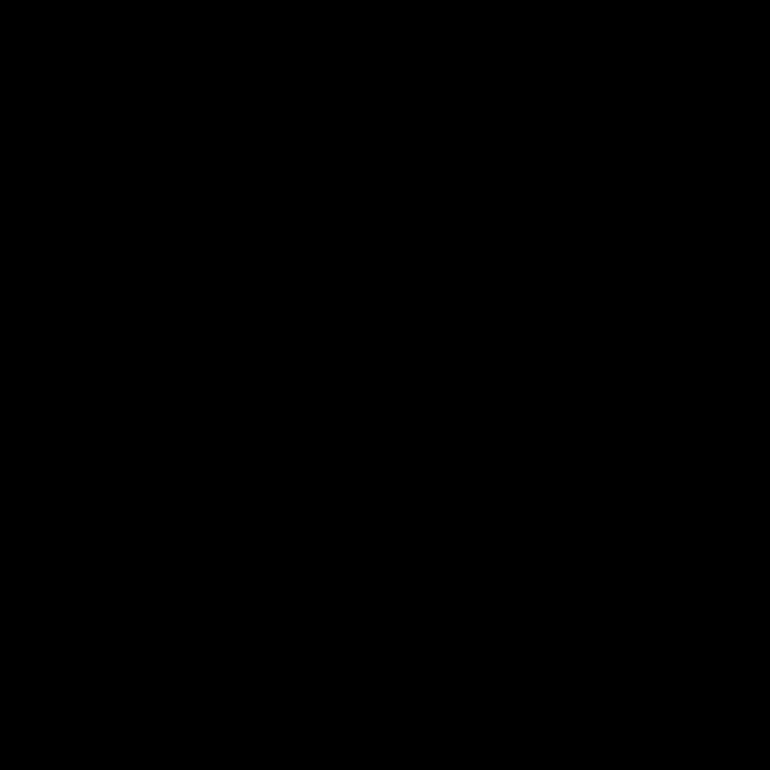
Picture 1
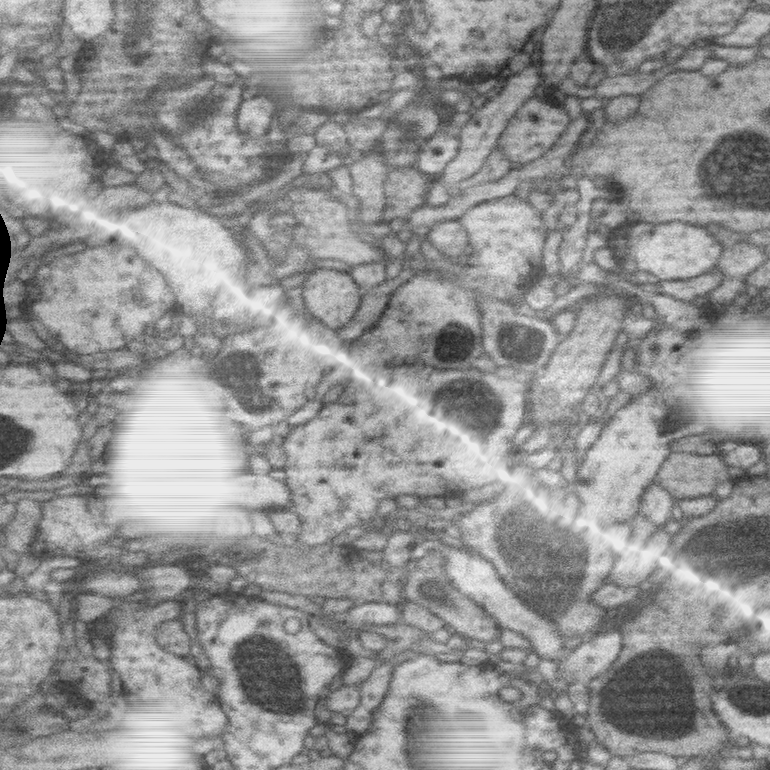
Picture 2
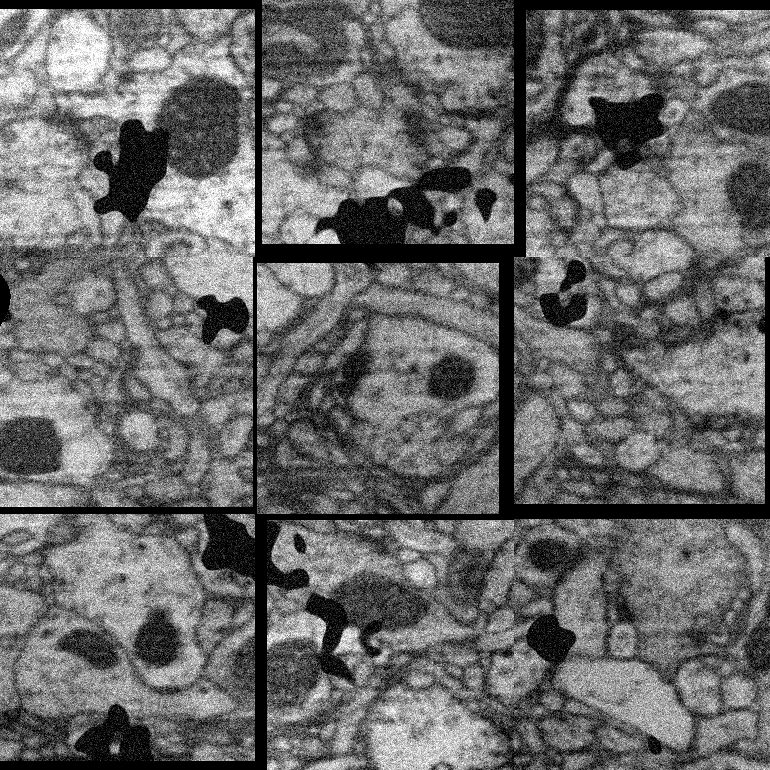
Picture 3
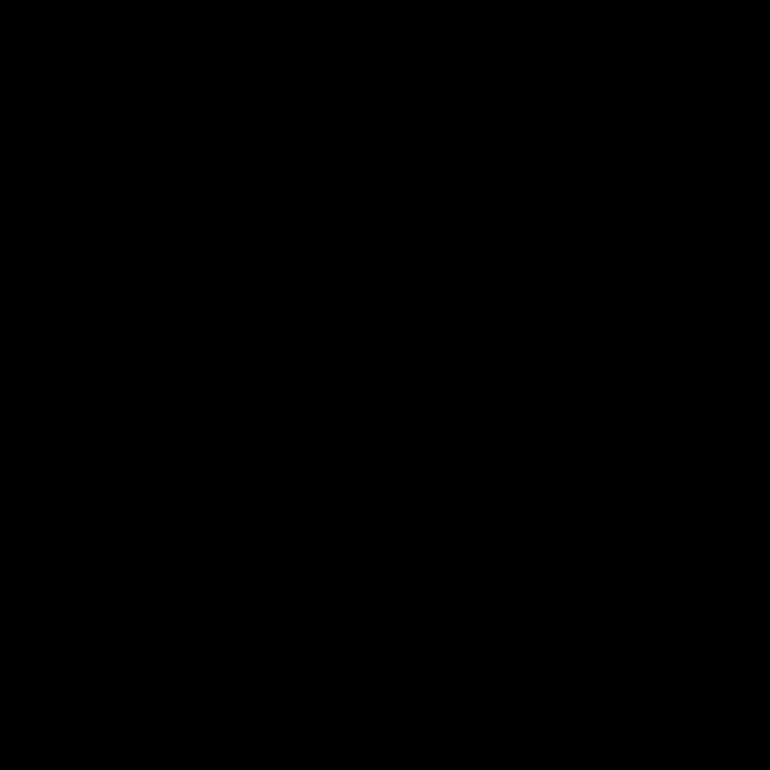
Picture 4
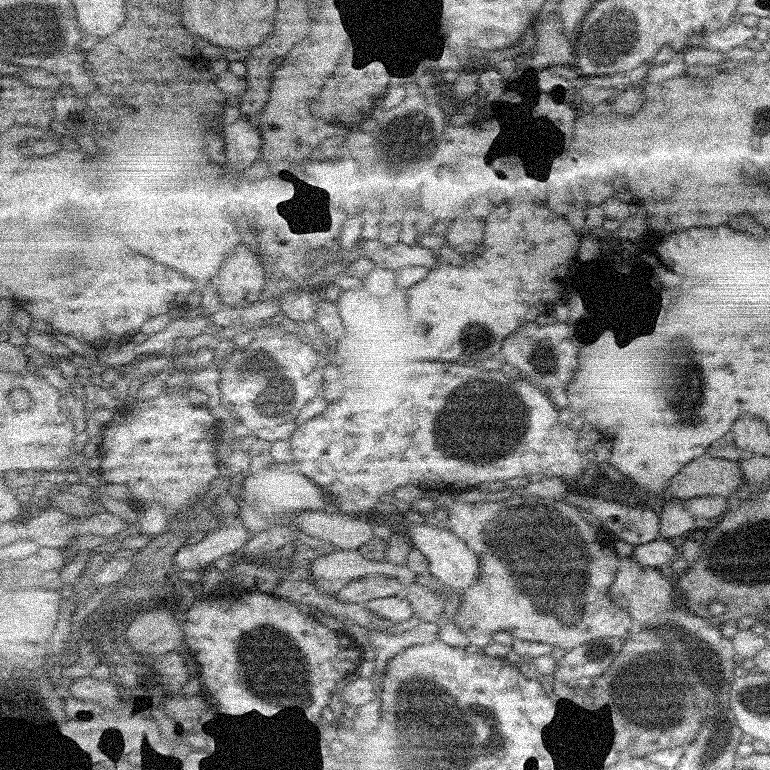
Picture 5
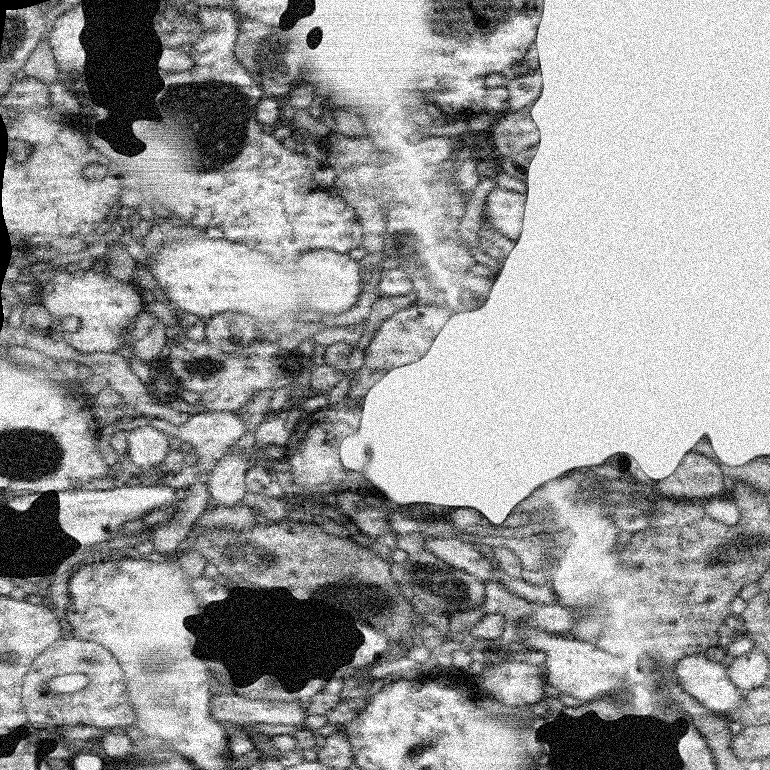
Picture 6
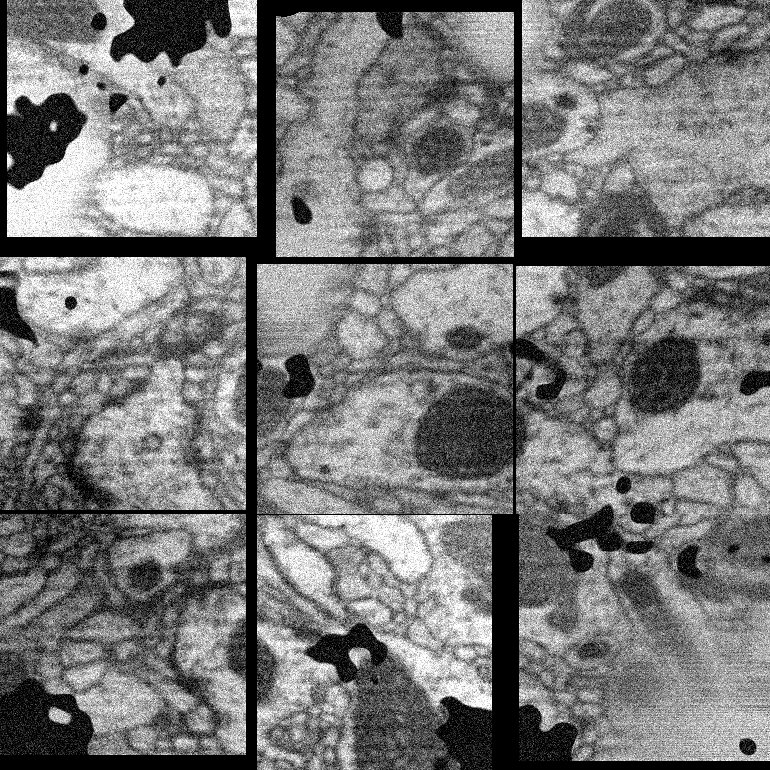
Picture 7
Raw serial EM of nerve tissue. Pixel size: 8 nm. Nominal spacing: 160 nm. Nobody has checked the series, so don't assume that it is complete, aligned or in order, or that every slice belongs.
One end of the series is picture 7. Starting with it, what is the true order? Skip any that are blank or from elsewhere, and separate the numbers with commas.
7, 5, 2, 6, 3

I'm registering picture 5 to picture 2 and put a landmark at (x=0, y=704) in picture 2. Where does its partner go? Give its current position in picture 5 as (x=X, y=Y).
(x=3, y=699)

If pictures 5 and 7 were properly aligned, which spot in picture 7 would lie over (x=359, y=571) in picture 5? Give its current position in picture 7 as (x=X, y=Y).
(x=327, y=573)

